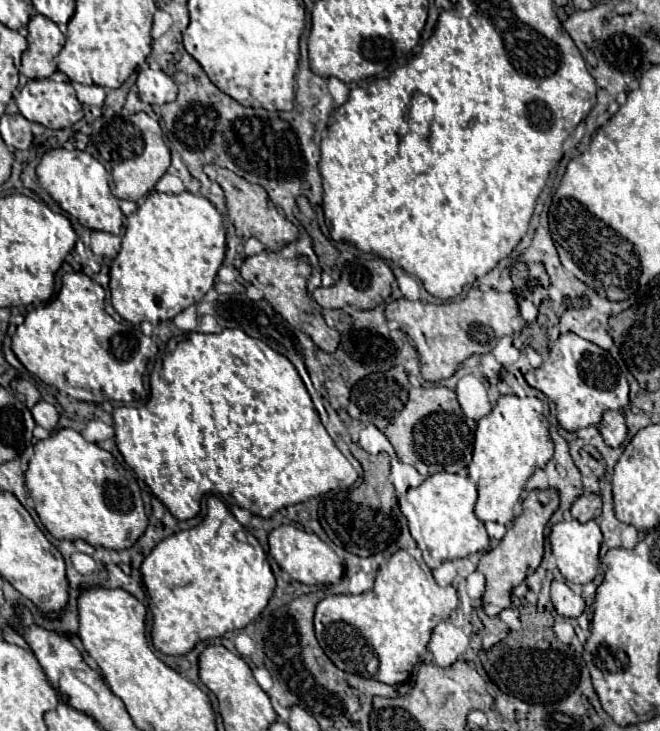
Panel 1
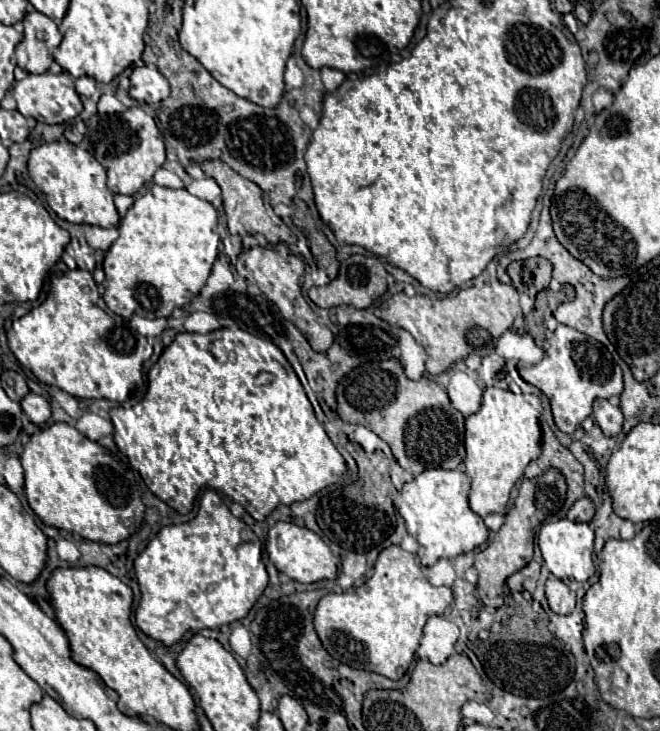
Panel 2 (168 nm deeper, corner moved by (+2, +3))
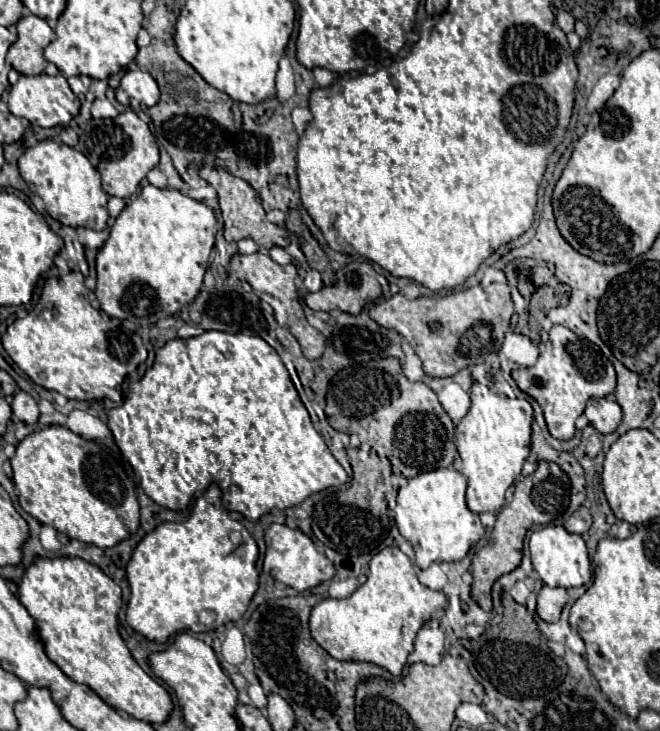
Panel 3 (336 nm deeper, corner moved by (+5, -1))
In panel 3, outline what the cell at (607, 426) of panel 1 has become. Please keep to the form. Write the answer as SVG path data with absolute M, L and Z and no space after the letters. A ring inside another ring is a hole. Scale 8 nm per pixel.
M590 398L584 410L584 416L598 432L610 434L622 422L622 408L612 398Z

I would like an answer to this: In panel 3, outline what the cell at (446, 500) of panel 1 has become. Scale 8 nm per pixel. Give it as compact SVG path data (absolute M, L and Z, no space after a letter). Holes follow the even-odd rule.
M452 467L422 472L398 490L394 520L400 534L414 546L418 568L428 568L432 562L462 560L484 536L484 526L478 514L468 510L464 494L466 478Z

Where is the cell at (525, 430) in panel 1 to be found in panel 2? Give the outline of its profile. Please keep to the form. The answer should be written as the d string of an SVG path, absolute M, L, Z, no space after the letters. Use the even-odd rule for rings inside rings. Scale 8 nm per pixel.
M504 361L504 372L499 373L497 378L493 379L490 384L484 384L483 404L481 404L479 412L471 414L465 420L465 450L467 450L465 474L471 476L469 504L471 504L471 510L475 514L479 514L481 518L485 518L489 514L505 514L507 512L509 494L511 494L515 482L523 478L523 472L525 472L527 464L531 460L537 460L541 455L543 424L547 424L551 428L547 422L540 420L544 410L542 406L545 406L544 403L546 403L542 402L544 399L529 392L523 393L508 374L506 364L506 361Z

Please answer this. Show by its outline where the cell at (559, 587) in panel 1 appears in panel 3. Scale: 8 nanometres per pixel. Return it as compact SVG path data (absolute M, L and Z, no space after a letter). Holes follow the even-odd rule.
M543 582L542 590L538 592L536 612L544 622L558 622L566 600L568 592L564 588L548 588Z

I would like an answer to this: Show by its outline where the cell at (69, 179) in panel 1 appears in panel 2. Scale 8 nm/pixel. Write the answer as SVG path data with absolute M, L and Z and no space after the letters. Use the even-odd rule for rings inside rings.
M66 139L43 143L31 150L29 176L37 188L47 194L47 204L59 218L75 224L95 224L101 228L113 228L119 224L121 218L113 204L113 192L105 186L105 168L87 150Z

